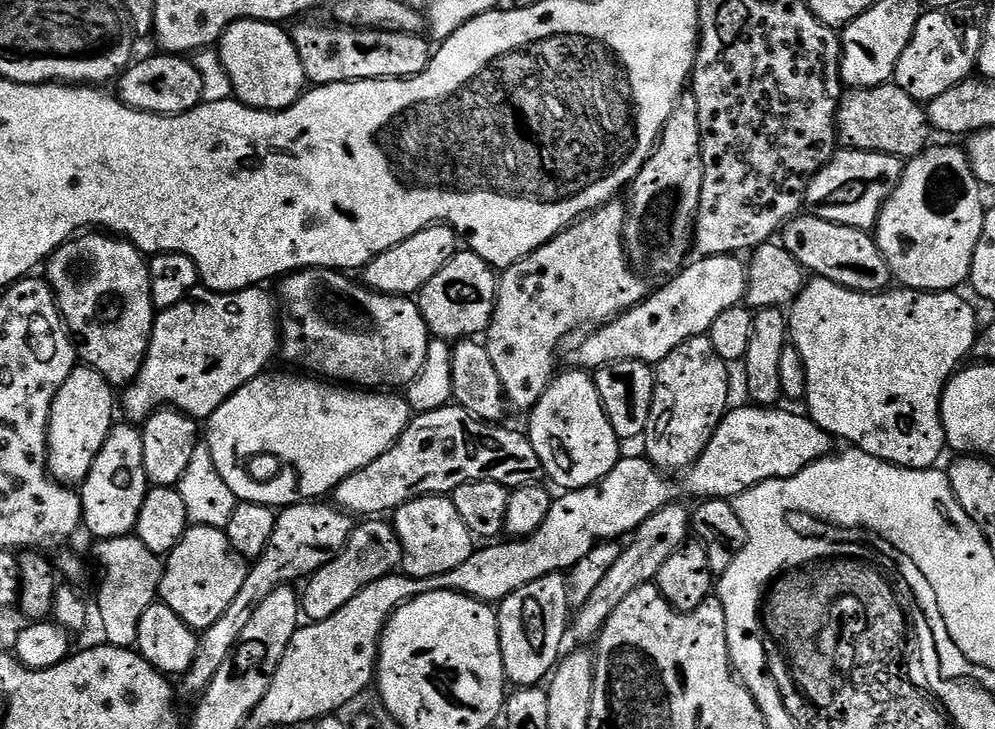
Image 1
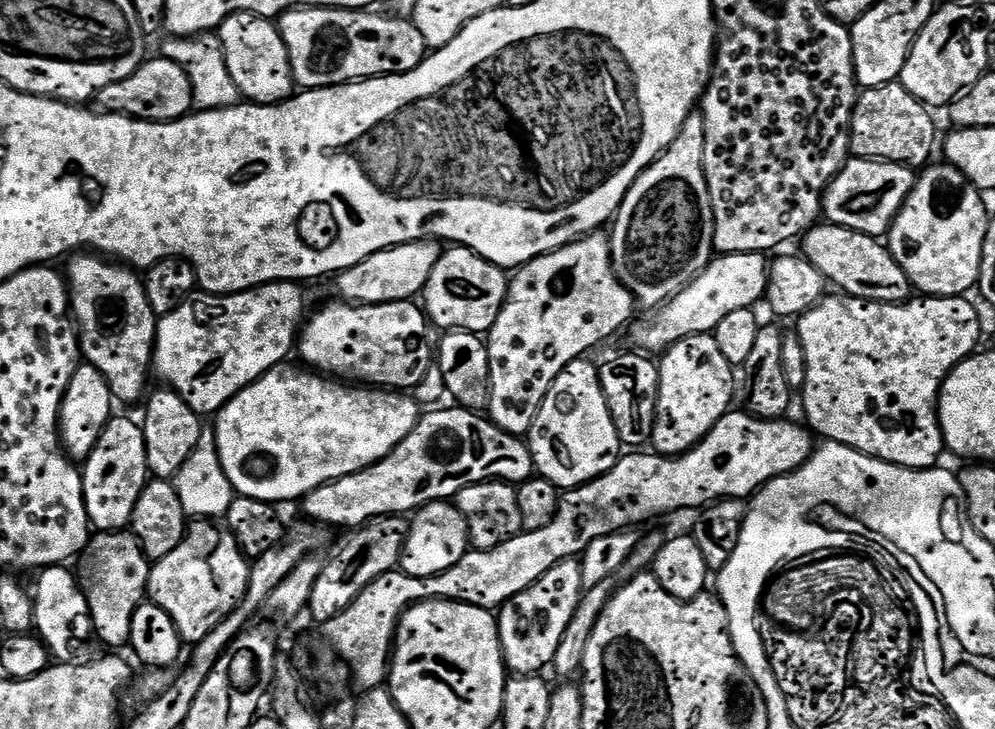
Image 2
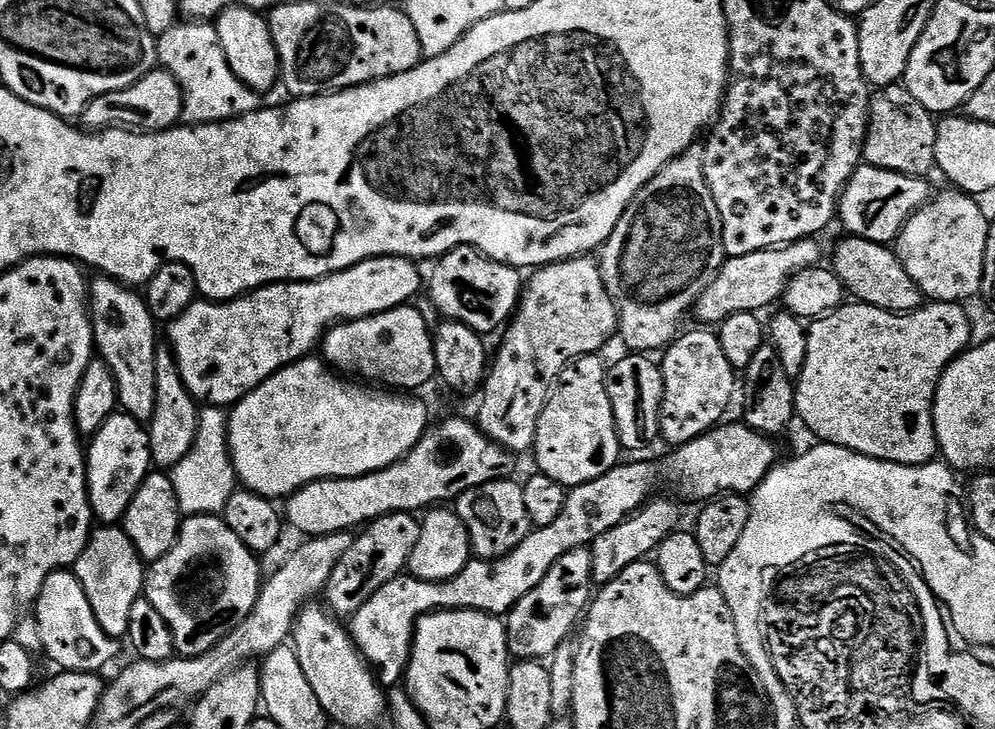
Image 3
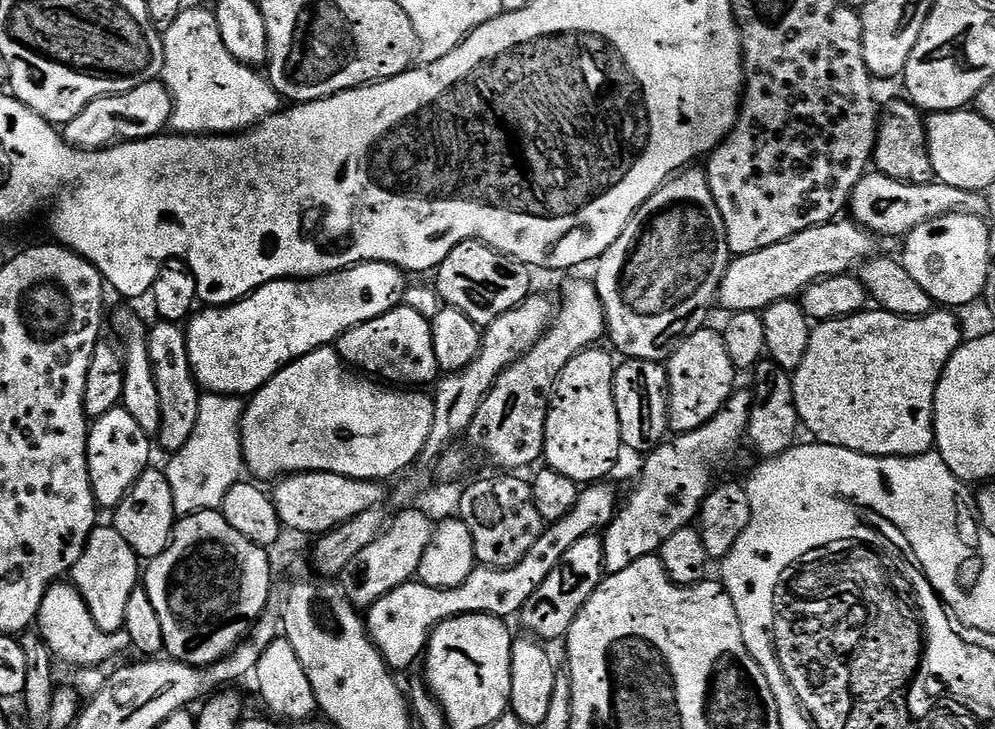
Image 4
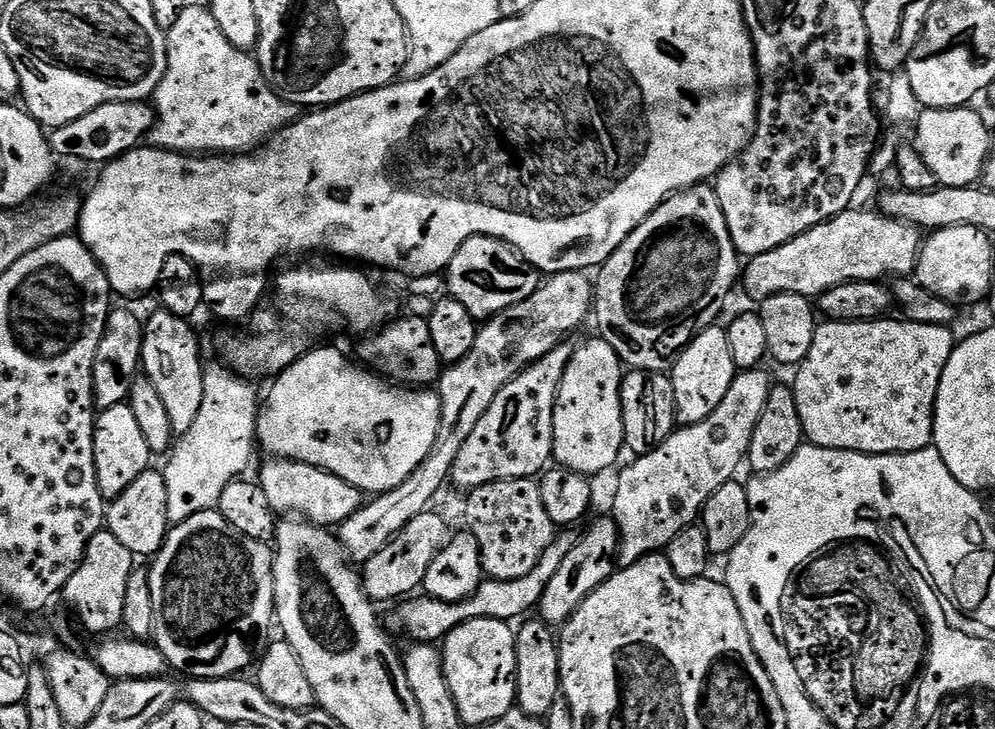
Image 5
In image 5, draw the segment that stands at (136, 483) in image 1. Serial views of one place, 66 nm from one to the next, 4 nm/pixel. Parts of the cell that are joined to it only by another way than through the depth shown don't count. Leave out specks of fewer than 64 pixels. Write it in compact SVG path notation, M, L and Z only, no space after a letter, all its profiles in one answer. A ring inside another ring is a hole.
M127 403L105 408L97 415L94 430L94 466L100 493L105 501L117 500L122 490L126 490L126 486L130 486L130 482L138 478L138 474L149 471L151 464L148 463L151 460L154 460L154 453L150 446L146 446L146 438L134 418L134 410L129 408Z

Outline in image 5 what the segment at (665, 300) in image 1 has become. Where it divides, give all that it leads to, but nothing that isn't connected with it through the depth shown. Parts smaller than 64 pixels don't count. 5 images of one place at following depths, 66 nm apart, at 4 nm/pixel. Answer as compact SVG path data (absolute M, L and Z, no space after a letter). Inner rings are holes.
M849 210L838 214L832 220L822 222L818 226L798 234L798 238L794 238L766 254L751 257L742 272L742 288L744 284L745 290L753 296L753 301L756 302L783 292L818 298L826 290L844 284L847 280L879 281L884 278L880 276L888 276L891 272L896 278L904 278L915 273L916 258L920 254L922 243L921 229L917 228L915 224L882 216L876 210L872 210L872 212L856 211Z

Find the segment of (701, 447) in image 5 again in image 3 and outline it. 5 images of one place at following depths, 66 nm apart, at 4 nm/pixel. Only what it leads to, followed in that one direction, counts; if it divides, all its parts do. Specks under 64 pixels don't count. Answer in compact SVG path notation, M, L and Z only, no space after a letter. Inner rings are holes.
M660 499L649 500L635 515L629 516L591 544L592 578L597 585L610 583L618 578L618 574L622 574L622 570L626 570L626 566L641 563L645 558L651 557L662 541L681 527L679 506L672 500Z

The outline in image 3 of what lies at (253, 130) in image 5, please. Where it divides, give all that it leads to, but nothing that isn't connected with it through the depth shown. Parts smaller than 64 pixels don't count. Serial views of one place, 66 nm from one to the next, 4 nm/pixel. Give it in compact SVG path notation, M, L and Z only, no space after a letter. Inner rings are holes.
M178 22L156 41L159 63L178 78L184 91L185 125L218 124L221 120L235 120L261 107L262 100L255 90L248 88L230 70L226 54L220 45L216 25L212 22Z

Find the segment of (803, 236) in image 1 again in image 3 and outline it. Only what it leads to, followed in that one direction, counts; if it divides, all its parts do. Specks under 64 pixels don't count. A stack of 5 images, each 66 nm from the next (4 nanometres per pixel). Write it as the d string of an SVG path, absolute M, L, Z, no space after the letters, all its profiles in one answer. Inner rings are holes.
M845 235L845 240L836 248L830 267L836 277L844 283L845 289L852 292L861 304L873 304L887 312L913 312L926 303L924 291L906 274L906 266L889 245L870 242L861 236Z

